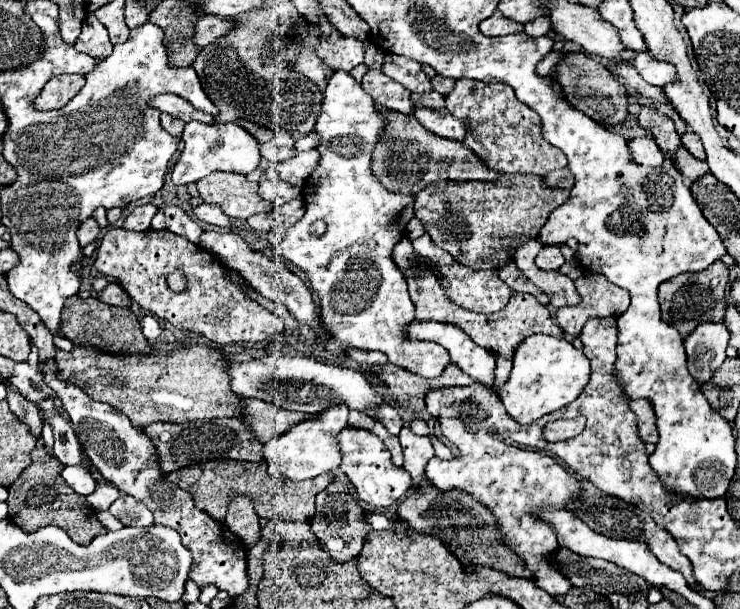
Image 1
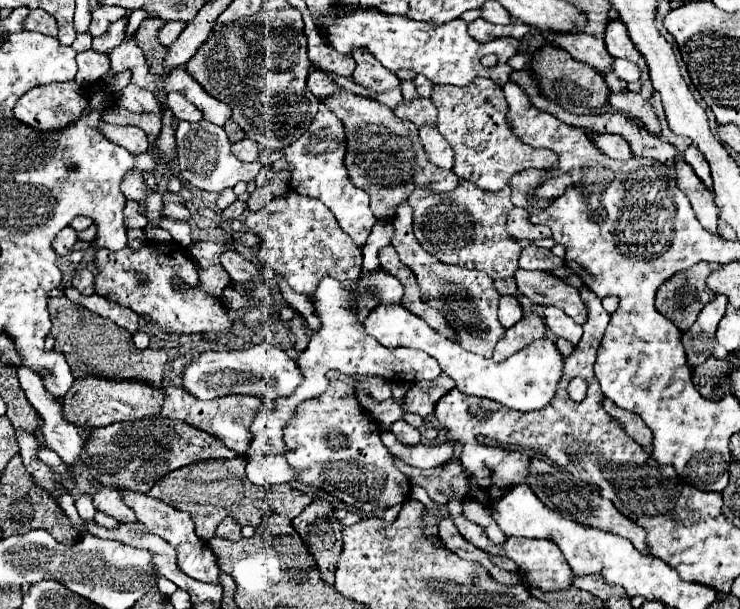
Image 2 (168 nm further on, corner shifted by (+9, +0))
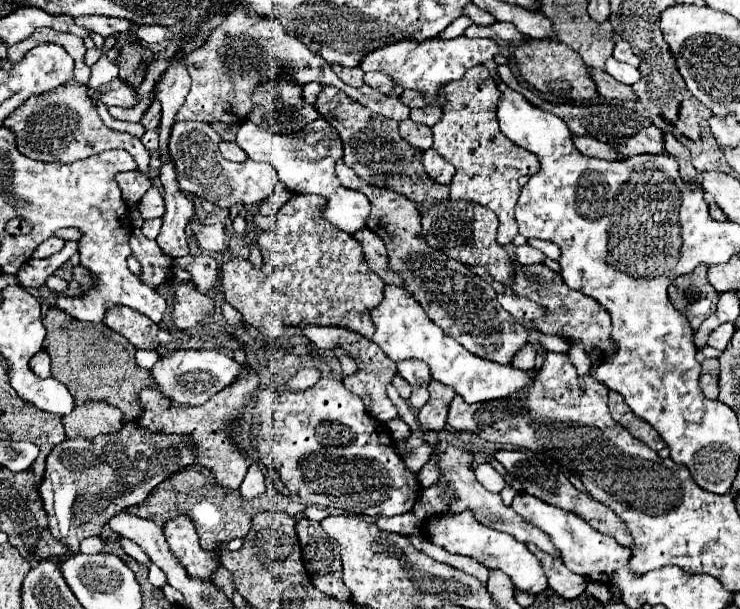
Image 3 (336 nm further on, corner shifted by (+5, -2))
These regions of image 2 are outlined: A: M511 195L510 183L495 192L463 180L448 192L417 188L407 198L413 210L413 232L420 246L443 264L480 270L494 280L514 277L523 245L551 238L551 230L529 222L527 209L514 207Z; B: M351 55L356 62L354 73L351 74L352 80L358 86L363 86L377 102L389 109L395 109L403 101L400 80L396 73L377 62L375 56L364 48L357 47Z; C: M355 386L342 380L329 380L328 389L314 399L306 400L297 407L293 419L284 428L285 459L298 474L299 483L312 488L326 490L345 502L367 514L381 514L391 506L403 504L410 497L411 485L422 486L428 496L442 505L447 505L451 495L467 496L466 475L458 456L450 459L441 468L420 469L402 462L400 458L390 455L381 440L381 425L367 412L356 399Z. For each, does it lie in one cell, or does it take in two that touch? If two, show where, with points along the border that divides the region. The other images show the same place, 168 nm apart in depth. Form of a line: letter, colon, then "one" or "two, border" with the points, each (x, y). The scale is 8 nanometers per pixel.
A: two, border (513, 206), (508, 211), (506, 217), (507, 233), (525, 242)
B: two, border (398, 87), (396, 86), (382, 93), (370, 95)
C: two, border (393, 456), (392, 463), (411, 484)

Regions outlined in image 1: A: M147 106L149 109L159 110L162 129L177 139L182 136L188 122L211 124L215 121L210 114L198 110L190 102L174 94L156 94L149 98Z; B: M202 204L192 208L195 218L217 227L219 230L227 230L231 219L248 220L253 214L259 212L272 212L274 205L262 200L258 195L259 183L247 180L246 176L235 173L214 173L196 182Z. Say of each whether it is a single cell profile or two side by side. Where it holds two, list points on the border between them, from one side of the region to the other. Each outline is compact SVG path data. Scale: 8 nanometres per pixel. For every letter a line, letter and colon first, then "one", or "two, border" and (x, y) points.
A: two, border (160, 113), (168, 113), (185, 123)
B: two, border (204, 203), (217, 205), (230, 219)

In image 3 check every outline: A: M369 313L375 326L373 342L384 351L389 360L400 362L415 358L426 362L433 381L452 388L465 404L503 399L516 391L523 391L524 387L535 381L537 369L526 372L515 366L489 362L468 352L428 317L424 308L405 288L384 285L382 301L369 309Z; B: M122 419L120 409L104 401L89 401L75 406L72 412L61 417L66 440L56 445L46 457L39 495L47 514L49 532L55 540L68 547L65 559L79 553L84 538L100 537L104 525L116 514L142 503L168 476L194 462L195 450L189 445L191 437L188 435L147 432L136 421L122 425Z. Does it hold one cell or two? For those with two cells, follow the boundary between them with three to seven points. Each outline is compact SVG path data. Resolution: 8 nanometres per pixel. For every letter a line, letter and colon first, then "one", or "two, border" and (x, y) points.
A: one
B: two, border (122, 425), (115, 433), (99, 434), (93, 437), (68, 437), (66, 439)

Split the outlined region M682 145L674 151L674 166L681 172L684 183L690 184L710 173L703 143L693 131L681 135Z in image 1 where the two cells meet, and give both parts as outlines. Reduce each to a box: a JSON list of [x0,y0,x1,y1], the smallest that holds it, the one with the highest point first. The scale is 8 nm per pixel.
[[681,130,706,161],[673,145,710,184]]

